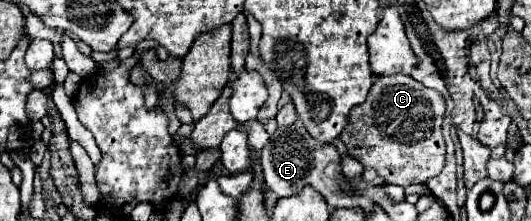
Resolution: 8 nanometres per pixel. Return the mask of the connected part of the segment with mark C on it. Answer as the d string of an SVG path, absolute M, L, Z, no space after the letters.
M379 75L371 85L365 103L351 109L349 123L339 137L345 143L349 157L357 159L365 169L373 167L387 183L409 187L413 183L425 183L443 169L443 113L443 97L411 75Z

